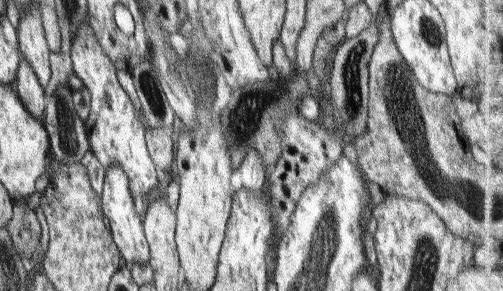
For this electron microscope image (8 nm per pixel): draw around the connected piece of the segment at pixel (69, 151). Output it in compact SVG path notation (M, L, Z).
M59 84L46 99L42 120L49 137L49 149L57 161L66 164L80 162L87 151L85 134L75 134L73 99L70 84Z

